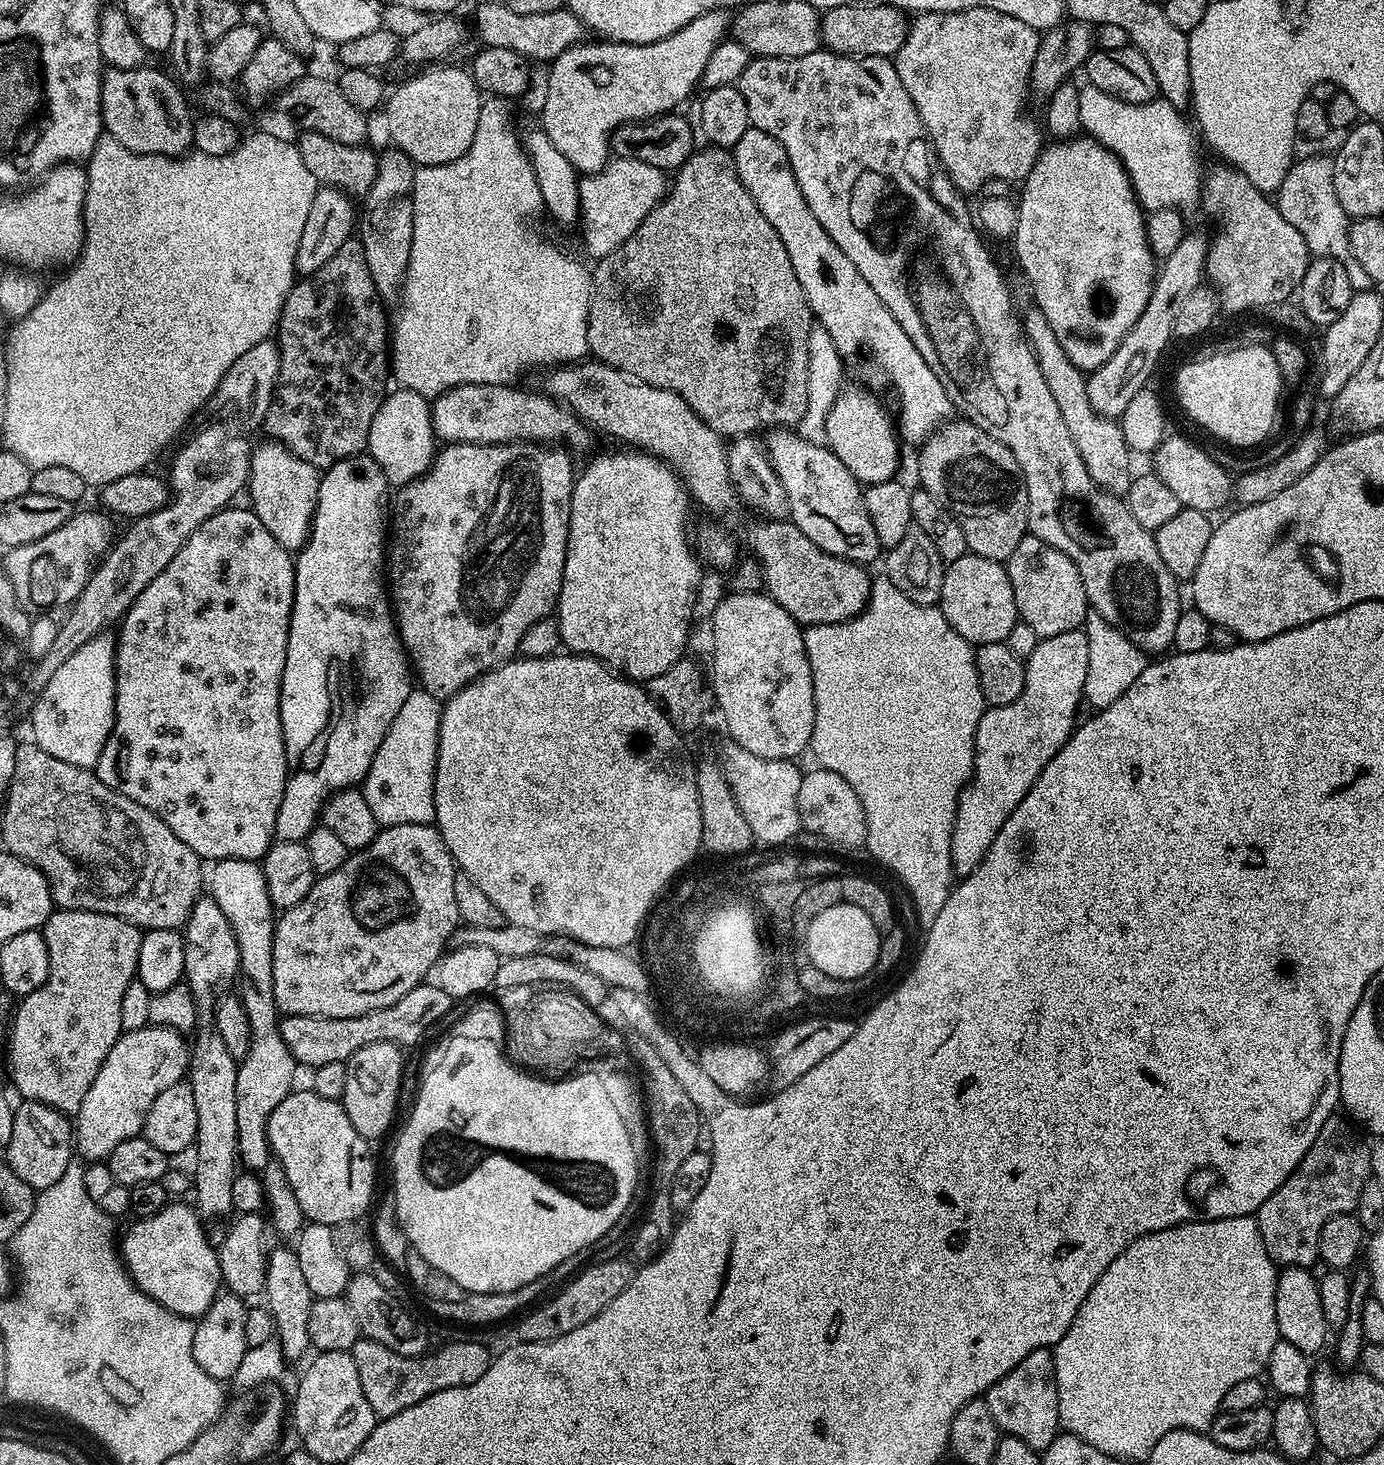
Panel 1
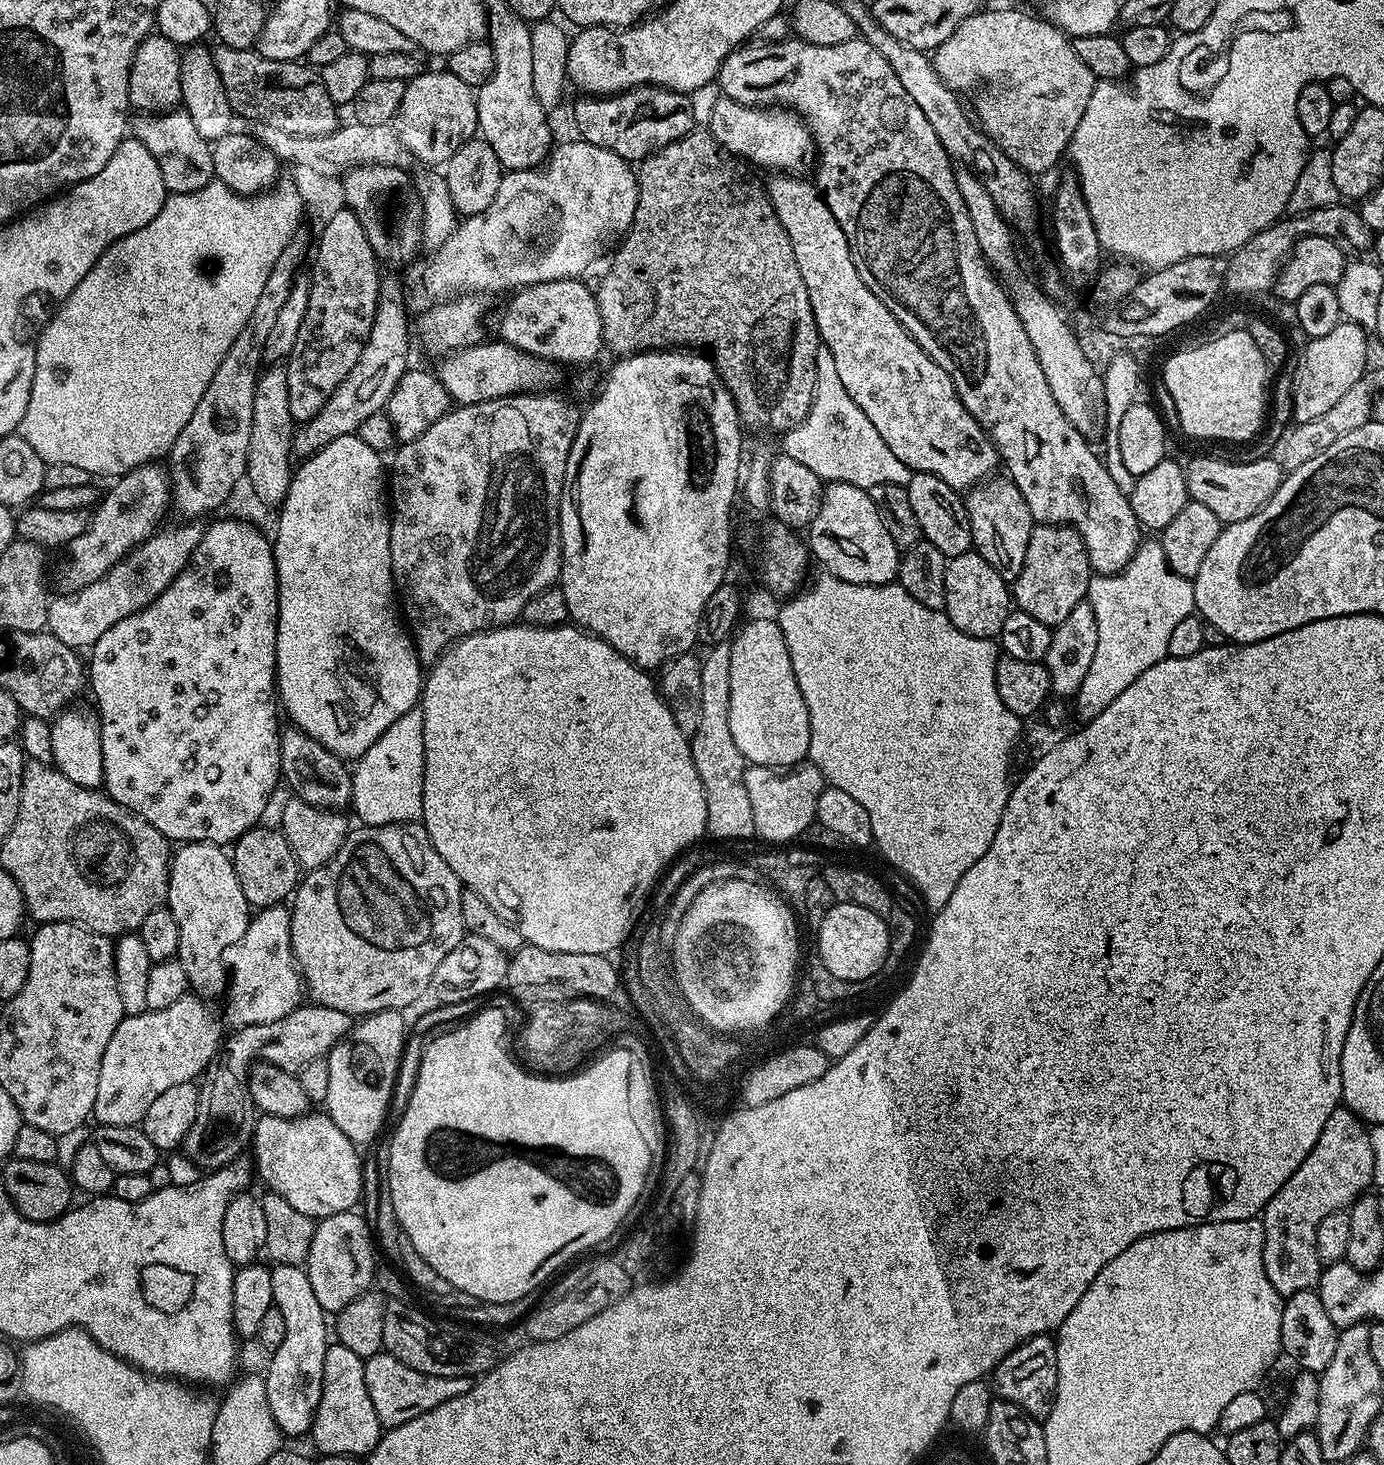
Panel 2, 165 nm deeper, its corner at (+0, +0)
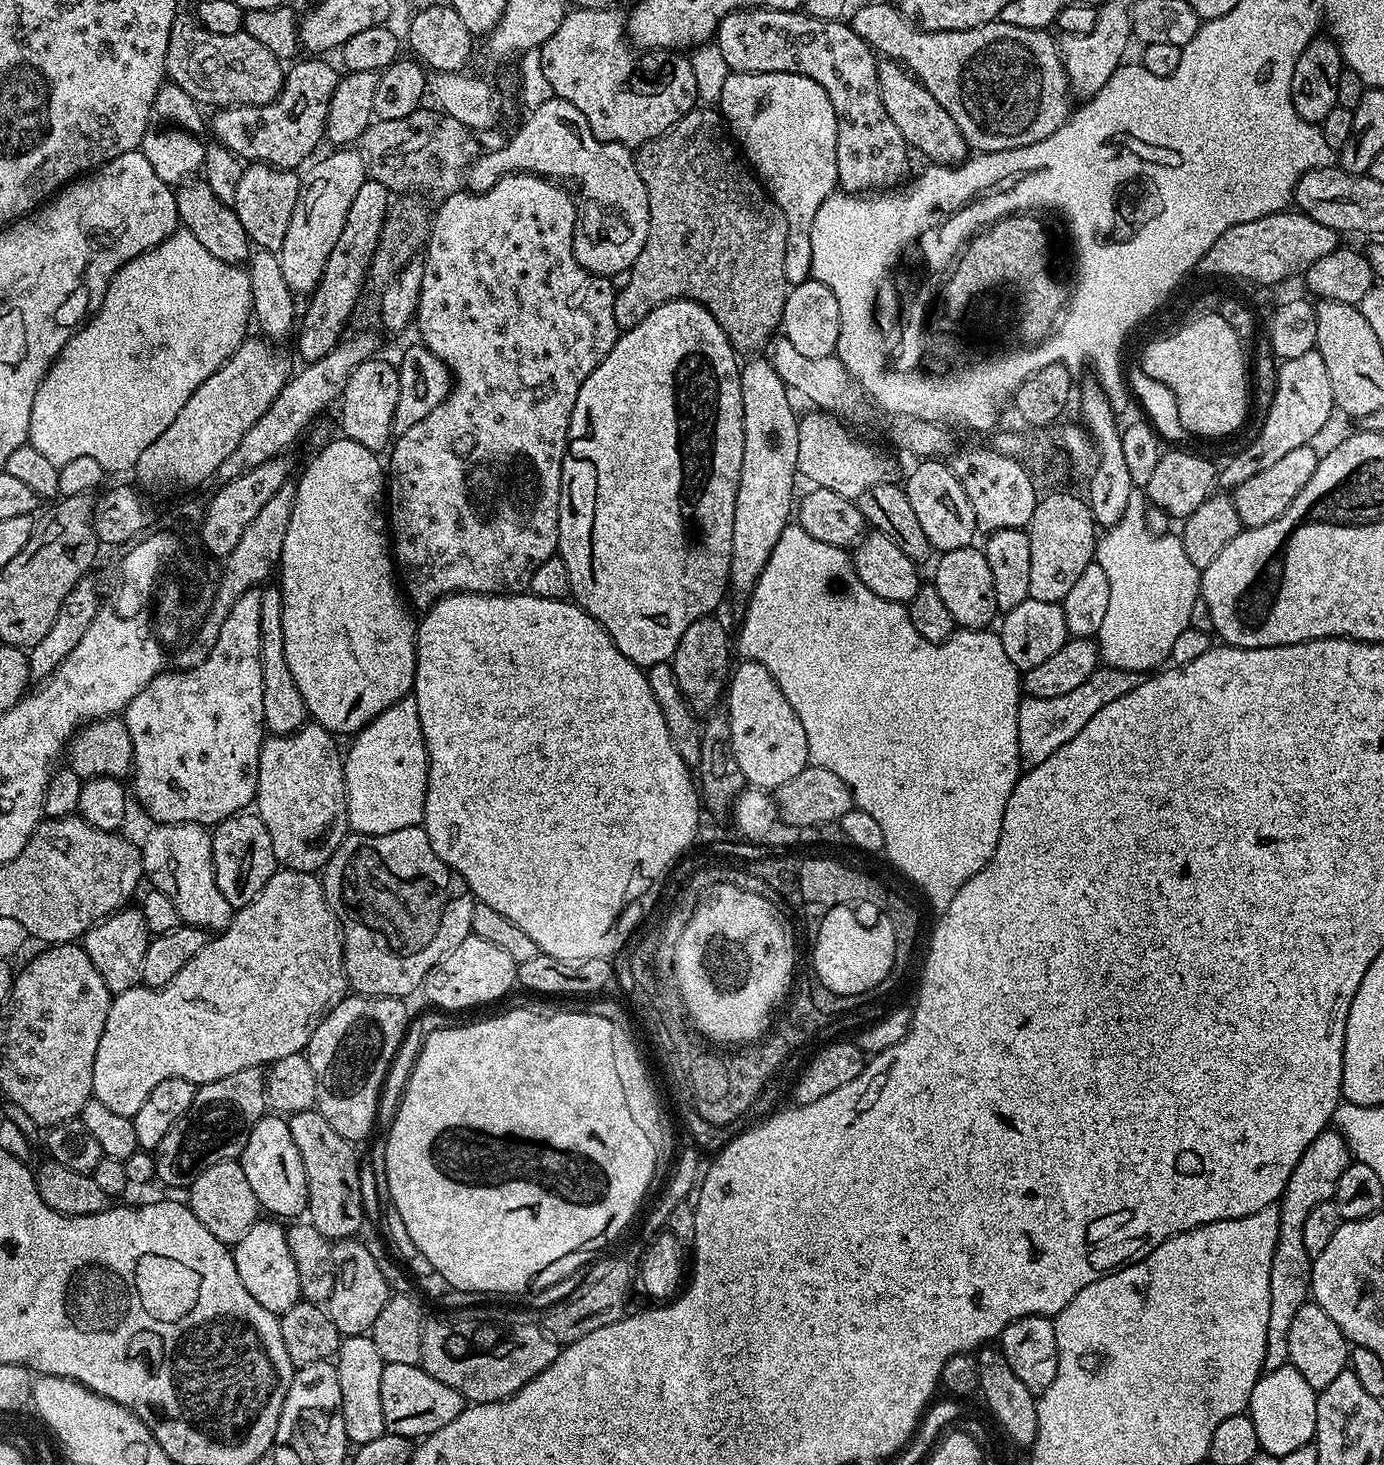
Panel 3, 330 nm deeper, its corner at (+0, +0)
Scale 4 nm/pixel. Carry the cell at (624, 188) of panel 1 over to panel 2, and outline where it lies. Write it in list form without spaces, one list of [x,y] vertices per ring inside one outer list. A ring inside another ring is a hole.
[[[573,138],[569,144],[559,144],[557,143],[551,149],[547,161],[539,167],[523,168],[517,172],[505,171],[498,185],[498,192],[494,195],[494,200],[490,203],[489,208],[484,213],[461,219],[457,223],[456,231],[450,234],[450,238],[446,238],[446,242],[442,242],[439,248],[431,253],[432,257],[429,258],[428,265],[424,268],[424,288],[430,295],[440,296],[436,298],[448,298],[453,294],[468,294],[464,292],[505,291],[504,293],[507,293],[509,289],[519,290],[528,287],[529,284],[544,284],[547,280],[580,278],[585,275],[583,272],[591,266],[592,259],[596,256],[596,247],[606,236],[618,235],[617,237],[619,237],[631,229],[634,222],[634,210],[638,206],[638,186],[633,165],[618,154],[614,154],[610,150],[602,150],[602,146],[594,146],[579,138]]]

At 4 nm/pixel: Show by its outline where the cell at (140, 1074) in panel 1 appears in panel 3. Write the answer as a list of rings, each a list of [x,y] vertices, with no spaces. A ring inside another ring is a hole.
[[[278,870],[266,882],[266,886],[255,900],[250,901],[245,908],[235,913],[234,919],[223,932],[213,935],[182,970],[178,970],[174,982],[170,982],[164,988],[146,988],[137,986],[119,993],[113,999],[108,1017],[106,1018],[106,1030],[102,1030],[102,1042],[98,1042],[98,1054],[94,1054],[94,1082],[92,1083],[92,1095],[102,1106],[114,1110],[114,1114],[133,1116],[138,1114],[142,1102],[158,1086],[158,1082],[166,1082],[166,1078],[186,1078],[197,1086],[213,1084],[218,1078],[224,1078],[234,1072],[240,1072],[243,1068],[260,1068],[271,1066],[276,1061],[286,1058],[286,1054],[304,1052],[308,1047],[314,1030],[322,1022],[324,1013],[332,1007],[332,968],[328,965],[328,927],[333,927],[334,917],[324,900],[324,889],[321,881],[311,872],[290,872]]]

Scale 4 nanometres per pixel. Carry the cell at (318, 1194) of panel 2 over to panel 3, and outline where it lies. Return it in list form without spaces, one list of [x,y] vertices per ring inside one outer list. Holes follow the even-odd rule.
[[[265,1114],[250,1130],[250,1138],[246,1138],[246,1146],[238,1163],[246,1174],[246,1182],[250,1182],[250,1190],[254,1190],[254,1198],[258,1198],[265,1213],[273,1212],[276,1216],[296,1218],[299,1212],[303,1213],[307,1209],[306,1166],[298,1146],[294,1146],[287,1119],[276,1114]]]

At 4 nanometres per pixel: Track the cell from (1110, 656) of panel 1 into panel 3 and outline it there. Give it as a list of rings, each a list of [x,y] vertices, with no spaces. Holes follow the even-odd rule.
[[[1143,491],[1131,492],[1120,520],[1099,537],[1094,557],[1095,563],[1102,566],[1102,574],[1106,574],[1106,582],[1110,584],[1106,618],[1102,618],[1102,626],[1098,633],[1099,659],[1109,669],[1135,674],[1151,673],[1168,660],[1178,634],[1182,634],[1182,630],[1188,628],[1190,610],[1194,610],[1197,600],[1202,596],[1201,569],[1196,568],[1194,562],[1190,562],[1190,558],[1186,558],[1179,535],[1159,536],[1158,533],[1151,532],[1148,529],[1148,520],[1144,517],[1144,508],[1146,509],[1146,497]]]

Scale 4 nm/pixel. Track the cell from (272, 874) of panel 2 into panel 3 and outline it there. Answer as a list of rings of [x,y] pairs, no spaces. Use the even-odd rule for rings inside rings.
[[[245,810],[226,818],[215,825],[210,832],[212,838],[212,864],[216,867],[218,890],[226,894],[226,902],[234,910],[245,908],[250,901],[270,882],[270,878],[278,871],[274,842],[270,842],[270,834],[260,821],[259,815]]]

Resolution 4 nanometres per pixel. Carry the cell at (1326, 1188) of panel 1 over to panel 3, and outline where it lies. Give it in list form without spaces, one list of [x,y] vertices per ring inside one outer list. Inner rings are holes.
[[[1325,1130],[1310,1142],[1310,1146],[1302,1154],[1298,1166],[1290,1174],[1290,1182],[1286,1182],[1284,1194],[1278,1201],[1280,1221],[1278,1222],[1278,1238],[1274,1258],[1270,1266],[1270,1322],[1266,1338],[1265,1369],[1282,1367],[1288,1363],[1288,1331],[1290,1322],[1294,1322],[1294,1314],[1309,1303],[1312,1294],[1312,1262],[1306,1250],[1306,1242],[1302,1242],[1302,1228],[1306,1226],[1306,1218],[1322,1202],[1332,1200],[1336,1195],[1338,1180],[1348,1169],[1350,1163],[1350,1147],[1340,1130]]]

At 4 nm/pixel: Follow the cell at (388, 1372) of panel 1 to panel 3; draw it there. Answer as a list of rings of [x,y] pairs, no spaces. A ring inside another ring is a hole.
[[[385,1364],[380,1382],[380,1398],[385,1433],[394,1436],[431,1437],[446,1422],[452,1422],[466,1407],[464,1395],[442,1382],[430,1378],[415,1364]]]

